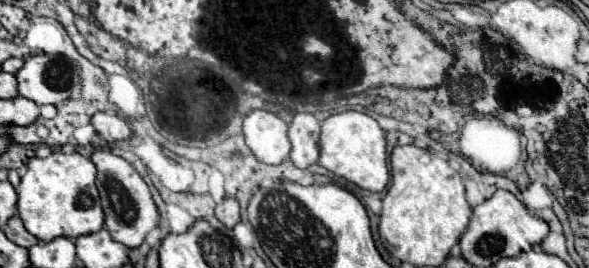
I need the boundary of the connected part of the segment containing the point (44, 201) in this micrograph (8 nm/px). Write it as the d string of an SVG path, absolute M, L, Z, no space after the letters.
M52 152L48 158L30 158L26 174L18 186L18 214L30 234L48 242L54 238L78 238L98 232L104 226L104 212L100 206L98 190L94 186L96 166L92 160L64 152Z

